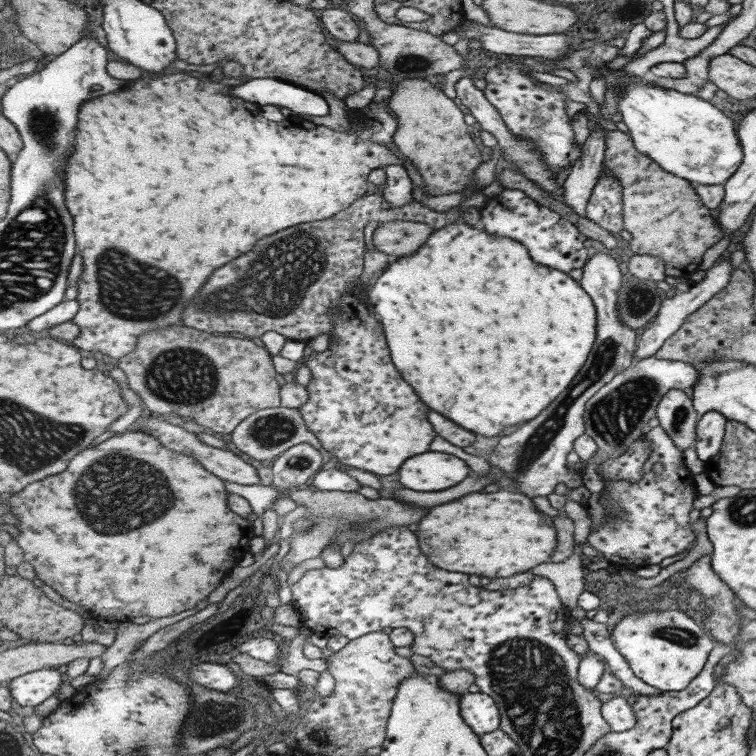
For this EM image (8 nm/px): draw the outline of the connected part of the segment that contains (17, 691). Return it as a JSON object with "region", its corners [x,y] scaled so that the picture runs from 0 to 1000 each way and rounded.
{"region":[[[70,884],[32,892],[9,906],[25,933],[46,935],[70,922],[85,899],[86,893],[77,884]]]}

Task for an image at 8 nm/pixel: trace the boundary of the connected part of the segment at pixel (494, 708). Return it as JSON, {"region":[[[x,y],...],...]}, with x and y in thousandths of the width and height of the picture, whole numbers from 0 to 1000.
{"region":[[[635,913],[614,917],[608,926],[611,948],[635,974],[655,970],[664,959],[664,943],[659,929]]]}

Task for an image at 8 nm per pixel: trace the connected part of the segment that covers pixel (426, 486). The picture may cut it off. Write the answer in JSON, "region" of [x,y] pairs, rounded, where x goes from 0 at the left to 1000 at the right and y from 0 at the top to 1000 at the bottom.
{"region":[[[567,597],[533,612],[526,627],[533,643],[544,648],[581,651],[612,638],[623,627],[623,619],[599,601]]]}

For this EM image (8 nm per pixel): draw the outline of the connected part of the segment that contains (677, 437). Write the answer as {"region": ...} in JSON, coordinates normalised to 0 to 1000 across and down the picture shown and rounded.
{"region":[[[888,515],[870,532],[869,552],[872,563],[899,595],[909,595],[918,587],[919,562],[925,549],[915,538],[910,519]]]}

